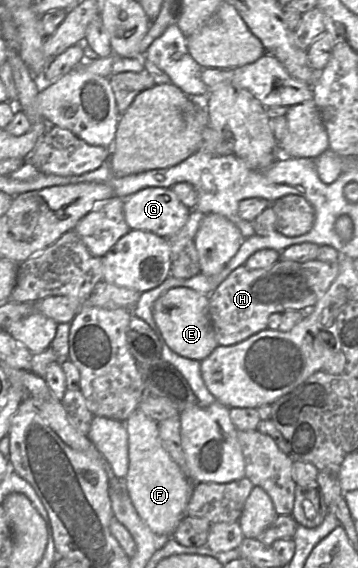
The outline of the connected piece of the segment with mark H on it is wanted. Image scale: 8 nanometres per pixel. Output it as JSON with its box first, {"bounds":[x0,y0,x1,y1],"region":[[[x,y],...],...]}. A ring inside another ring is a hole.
{"bounds":[209,258,338,345],"region":[[[280,258],[268,268],[250,270],[245,265],[238,267],[209,295],[209,316],[218,345],[234,345],[267,329],[268,318],[273,313],[309,311],[327,292],[338,274],[338,260],[324,262],[316,259],[300,263]]]}

